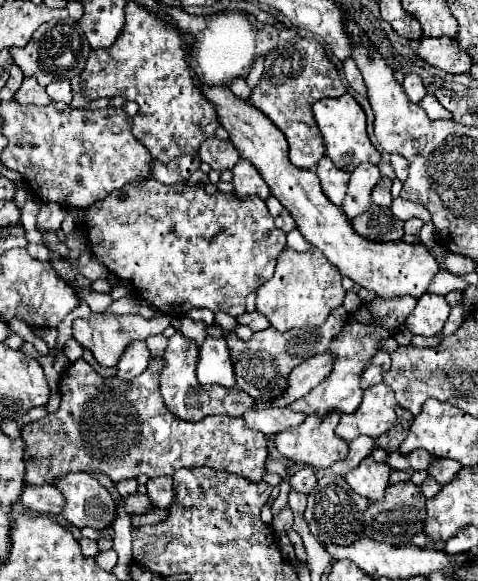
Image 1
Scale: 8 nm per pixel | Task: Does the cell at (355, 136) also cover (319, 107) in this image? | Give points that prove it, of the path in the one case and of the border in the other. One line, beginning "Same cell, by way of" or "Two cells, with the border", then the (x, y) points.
Same cell, by way of (337, 122)

